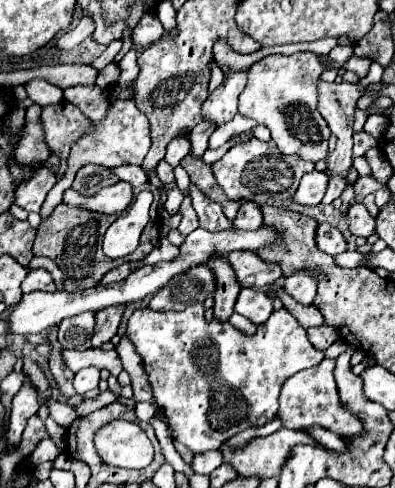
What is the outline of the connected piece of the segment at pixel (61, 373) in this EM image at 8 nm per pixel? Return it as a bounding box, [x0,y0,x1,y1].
[46,327,76,397]

